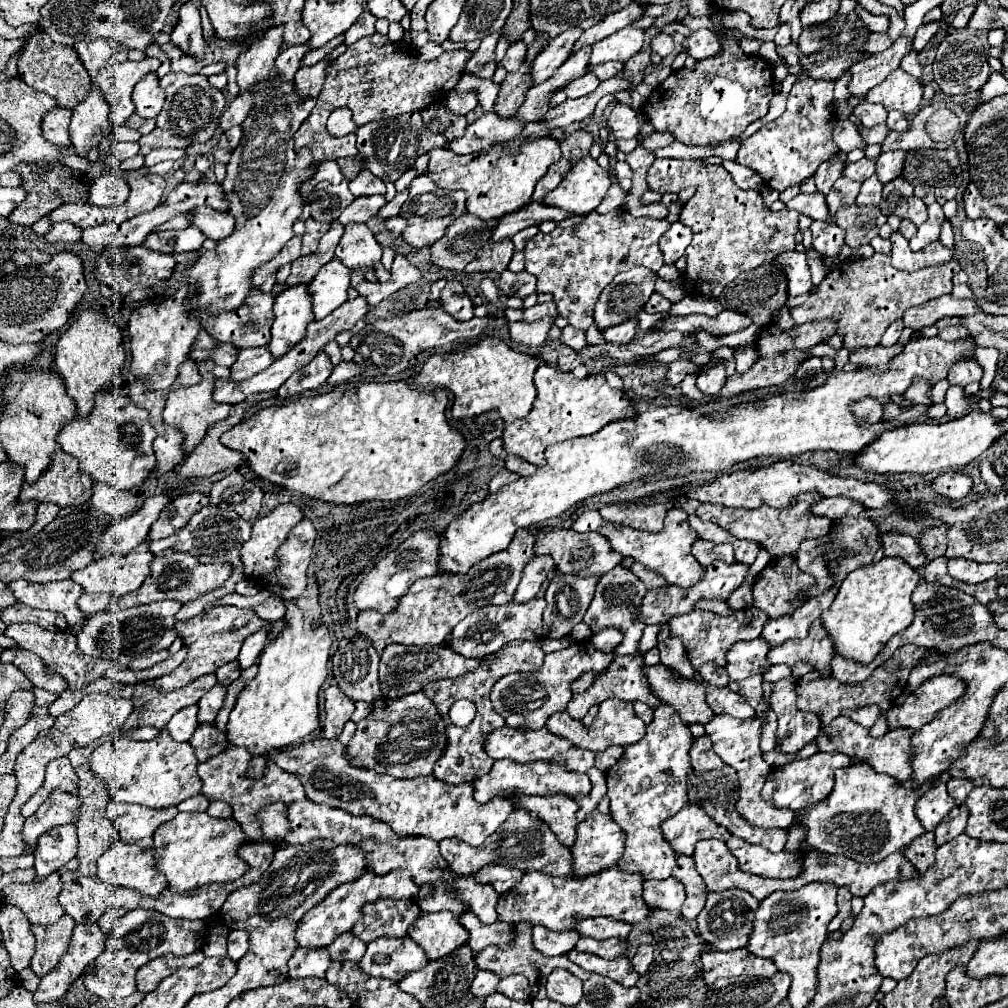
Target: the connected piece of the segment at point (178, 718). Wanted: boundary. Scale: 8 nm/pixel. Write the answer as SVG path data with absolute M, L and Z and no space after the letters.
M197 705L185 707L175 713L167 723L167 729L175 741L189 741L197 729Z

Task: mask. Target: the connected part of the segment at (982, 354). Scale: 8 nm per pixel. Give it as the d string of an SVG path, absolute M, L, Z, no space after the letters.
M975 347L975 357L983 365L983 377L981 377L981 389L989 389L995 369L997 369L997 359L999 351L997 349L985 349L985 347Z

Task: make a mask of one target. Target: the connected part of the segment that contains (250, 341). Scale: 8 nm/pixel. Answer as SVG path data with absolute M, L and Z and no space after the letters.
M253 287L249 297L241 303L241 307L233 309L233 311L223 311L217 317L203 314L201 327L219 343L231 343L237 349L243 347L263 347L271 341L271 325L273 325L273 303L275 297L271 293L263 293L261 289Z

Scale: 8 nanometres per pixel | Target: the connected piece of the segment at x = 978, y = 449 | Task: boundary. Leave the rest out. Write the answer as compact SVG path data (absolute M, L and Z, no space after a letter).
M973 409L969 415L947 423L903 425L899 429L885 431L879 439L875 439L863 453L855 457L855 465L875 473L931 473L947 471L951 467L965 467L1005 433L999 423L999 417Z

